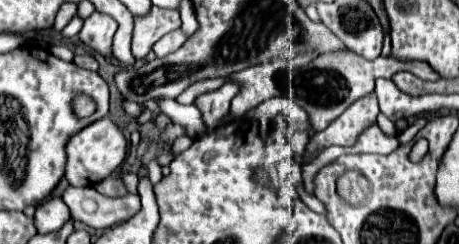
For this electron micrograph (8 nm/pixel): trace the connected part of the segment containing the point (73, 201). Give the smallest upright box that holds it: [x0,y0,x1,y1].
[62,186,140,228]

